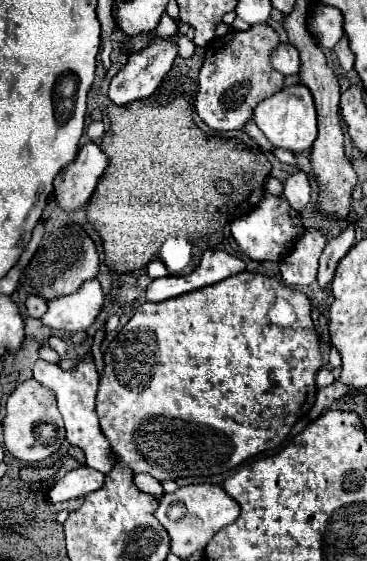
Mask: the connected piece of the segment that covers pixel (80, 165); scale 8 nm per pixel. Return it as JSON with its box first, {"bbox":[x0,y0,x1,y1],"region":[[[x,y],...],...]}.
{"bbox":[53,143,107,211],"region":[[[85,143],[73,163],[65,165],[55,177],[53,199],[65,211],[75,211],[83,207],[107,167],[107,155],[95,143]]]}

